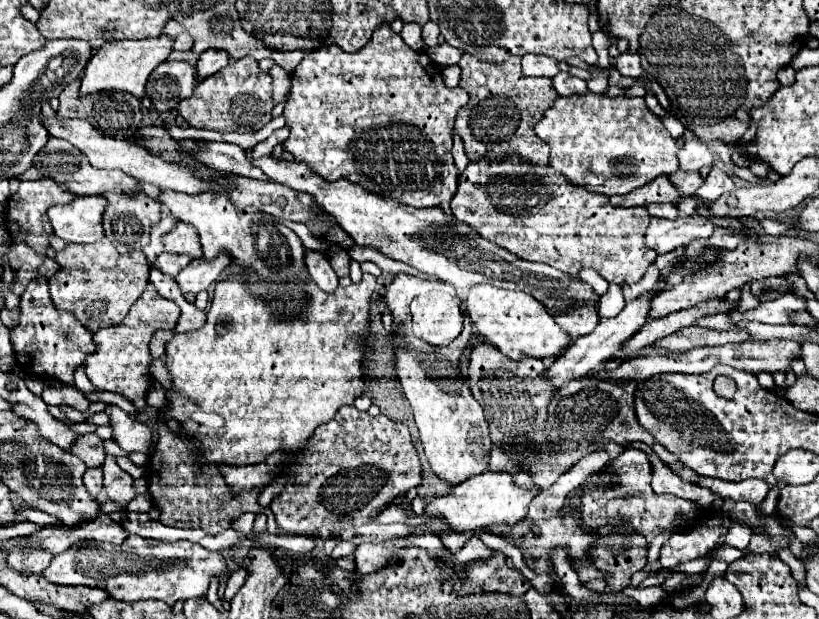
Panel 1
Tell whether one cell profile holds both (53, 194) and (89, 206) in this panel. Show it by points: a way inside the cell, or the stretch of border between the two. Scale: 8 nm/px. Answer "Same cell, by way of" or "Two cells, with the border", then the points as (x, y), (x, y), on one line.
Two cells, with the border (54, 234), (51, 222), (49, 221), (49, 216), (47, 215), (47, 209), (50, 209), (53, 205), (70, 203), (71, 201), (75, 200), (76, 196)

